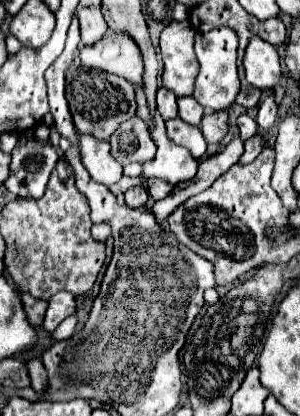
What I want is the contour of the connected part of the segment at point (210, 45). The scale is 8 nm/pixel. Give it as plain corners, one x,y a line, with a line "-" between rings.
217,27
207,33
195,35
195,53
199,59
199,75
195,79
195,101
209,109
221,111
229,109
239,93
239,77
237,77
237,33
229,27

